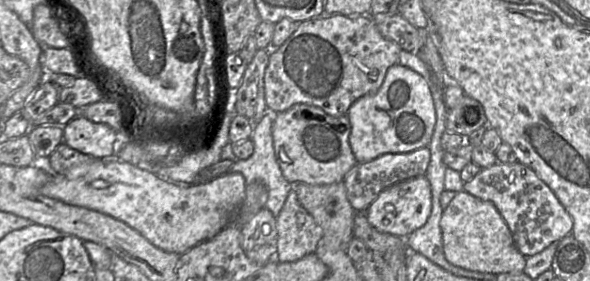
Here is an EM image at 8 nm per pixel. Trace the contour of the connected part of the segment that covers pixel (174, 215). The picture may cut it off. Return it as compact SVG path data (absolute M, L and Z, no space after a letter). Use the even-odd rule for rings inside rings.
M97 158L89 171L76 179L53 174L40 192L66 204L109 215L136 230L155 247L181 255L234 222L234 215L245 198L245 186L241 173L226 172L206 182L180 187L131 163L103 162Z

